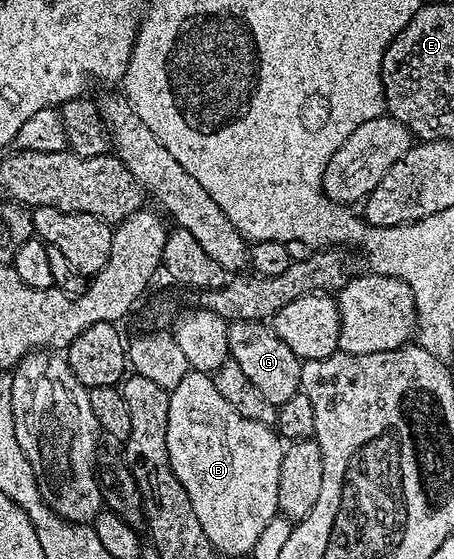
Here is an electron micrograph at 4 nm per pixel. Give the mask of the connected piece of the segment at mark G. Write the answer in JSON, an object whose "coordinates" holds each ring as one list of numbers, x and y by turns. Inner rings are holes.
{"coordinates":[[234,320,229,323,229,357,240,366,241,371,257,387,257,391,272,405,279,407,292,400,300,392,302,385,302,362,274,335,273,329,262,322,244,322]]}

